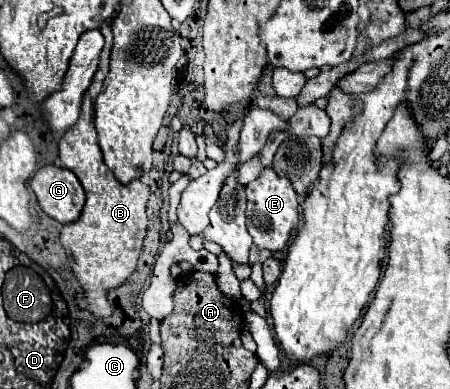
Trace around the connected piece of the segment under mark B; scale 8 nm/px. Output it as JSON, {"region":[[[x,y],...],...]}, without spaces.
{"region":[[[105,23],[101,27],[101,33],[105,37],[105,47],[103,47],[101,63],[93,77],[93,83],[91,83],[89,91],[85,93],[81,117],[71,129],[65,131],[65,135],[59,141],[61,167],[65,167],[77,175],[77,179],[81,181],[85,195],[87,195],[81,217],[73,223],[63,225],[61,245],[67,249],[67,253],[73,259],[73,265],[69,269],[81,283],[83,295],[87,299],[87,309],[97,319],[109,317],[113,313],[113,309],[107,301],[107,291],[121,287],[137,267],[137,259],[139,259],[145,231],[147,231],[145,203],[149,197],[149,187],[139,179],[135,179],[129,185],[121,185],[113,177],[109,167],[103,163],[103,157],[101,157],[101,151],[97,145],[97,137],[95,137],[97,131],[93,127],[93,103],[95,103],[95,99],[103,87],[105,75],[109,71],[109,53],[111,53],[111,45],[113,45],[113,35],[111,35],[109,23]]]}

